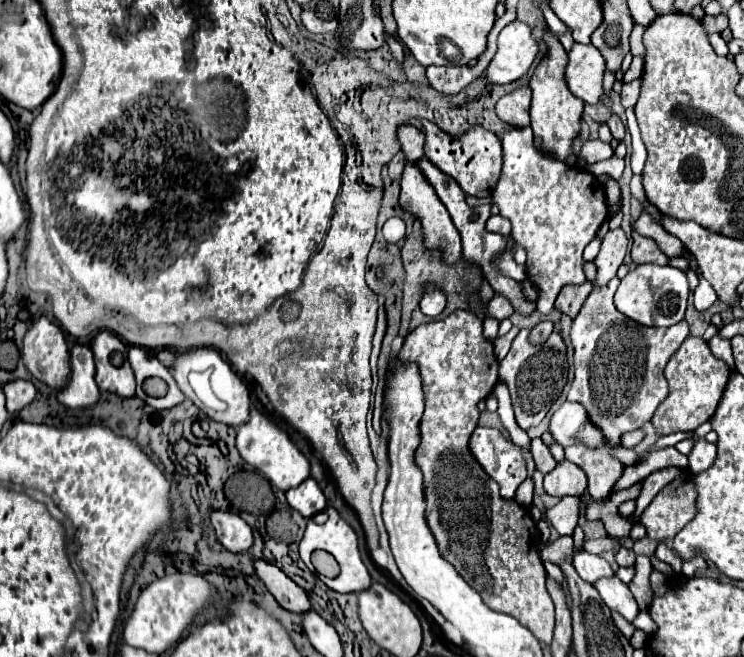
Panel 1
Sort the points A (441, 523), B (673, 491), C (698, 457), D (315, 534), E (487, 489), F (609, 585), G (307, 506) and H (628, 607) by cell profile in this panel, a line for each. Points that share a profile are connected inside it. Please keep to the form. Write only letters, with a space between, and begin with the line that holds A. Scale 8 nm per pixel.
A E
B
C
D
F H
G

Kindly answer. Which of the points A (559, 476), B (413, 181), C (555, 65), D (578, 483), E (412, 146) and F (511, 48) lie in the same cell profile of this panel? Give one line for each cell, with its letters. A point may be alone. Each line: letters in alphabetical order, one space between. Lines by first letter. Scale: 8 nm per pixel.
A D
B
C
E
F

